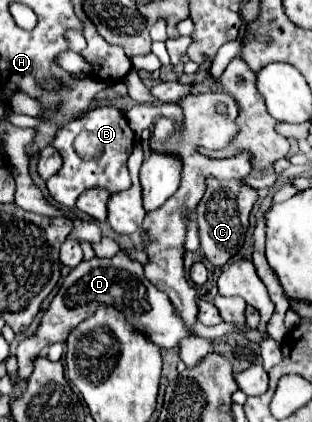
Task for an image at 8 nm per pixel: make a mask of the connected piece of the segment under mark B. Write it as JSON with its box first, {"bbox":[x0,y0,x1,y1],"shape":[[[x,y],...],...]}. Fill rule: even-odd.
{"bbox":[46,106,134,208],"shape":[[[98,106],[70,122],[66,128],[60,128],[52,146],[60,150],[64,164],[46,181],[46,186],[51,199],[60,206],[74,208],[78,196],[88,188],[104,188],[114,194],[132,186],[126,160],[134,148],[134,132],[128,126],[126,116],[116,106]]]}

